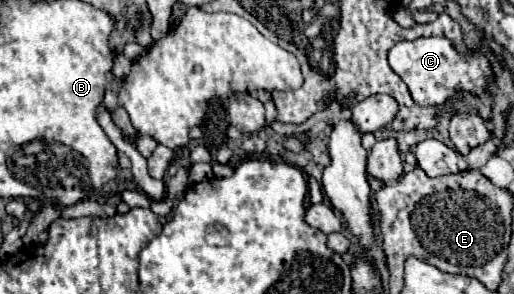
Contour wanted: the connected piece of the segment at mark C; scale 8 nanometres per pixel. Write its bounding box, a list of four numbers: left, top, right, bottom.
[388,38,492,106]

